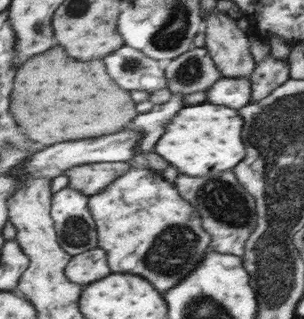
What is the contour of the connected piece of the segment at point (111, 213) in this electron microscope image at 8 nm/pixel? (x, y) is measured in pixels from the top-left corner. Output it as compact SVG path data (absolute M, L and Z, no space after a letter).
M131 168L113 186L90 197L88 205L97 218L101 248L109 254L111 270L141 274L161 292L177 286L211 250L212 234L205 230L199 212L155 170Z

